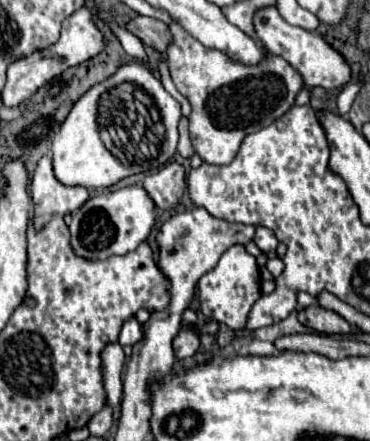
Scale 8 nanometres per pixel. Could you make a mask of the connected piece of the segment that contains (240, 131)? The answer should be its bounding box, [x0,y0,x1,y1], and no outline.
[166,23,304,165]

